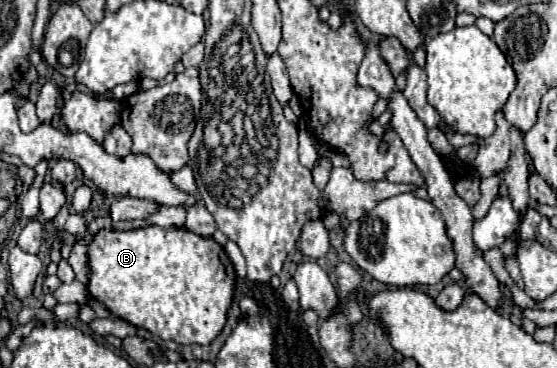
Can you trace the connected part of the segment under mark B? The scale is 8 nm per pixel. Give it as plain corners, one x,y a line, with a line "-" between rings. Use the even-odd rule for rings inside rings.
145,226
145,228
137,228
137,230
127,230
127,232
117,232
117,230
101,230
93,242
89,244
89,266
91,266
91,276
89,276
89,294
99,300
101,304
105,304
113,316
137,326
137,328
145,328
151,334
161,336
163,340
175,340
177,344
209,344
225,326
225,316
227,310
231,306
233,300
233,290
235,290
235,268
229,260
229,256
225,254
223,246
217,244
213,238
203,238
199,234
189,232
187,228
159,228
159,226

